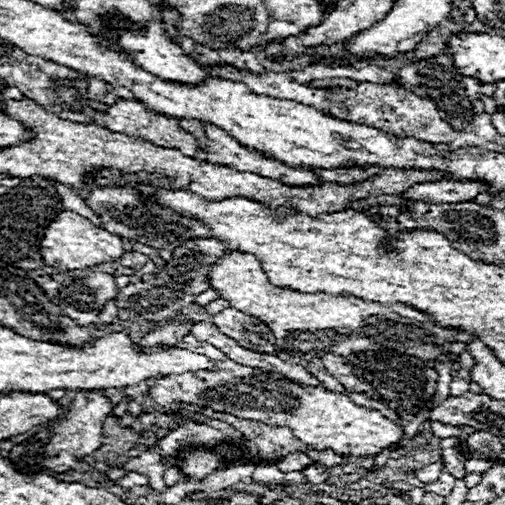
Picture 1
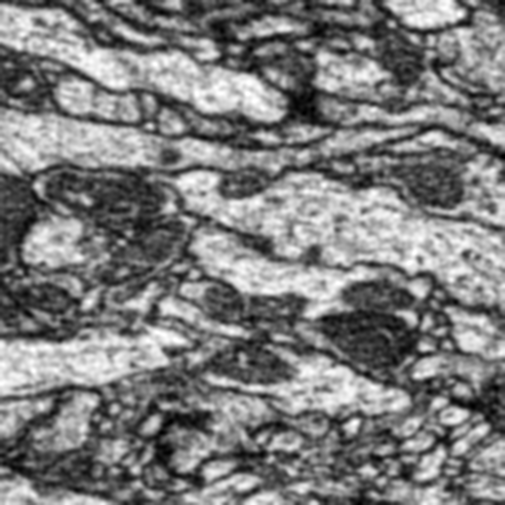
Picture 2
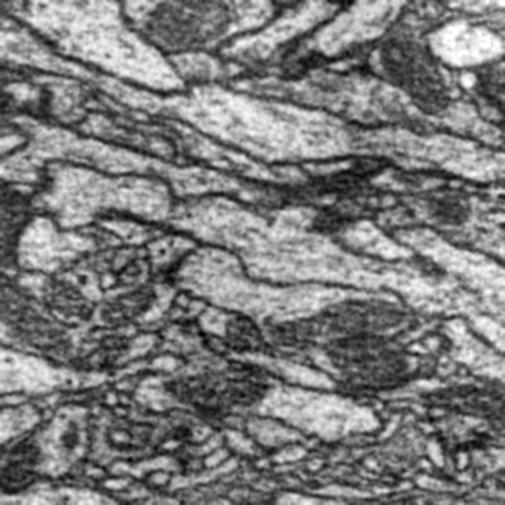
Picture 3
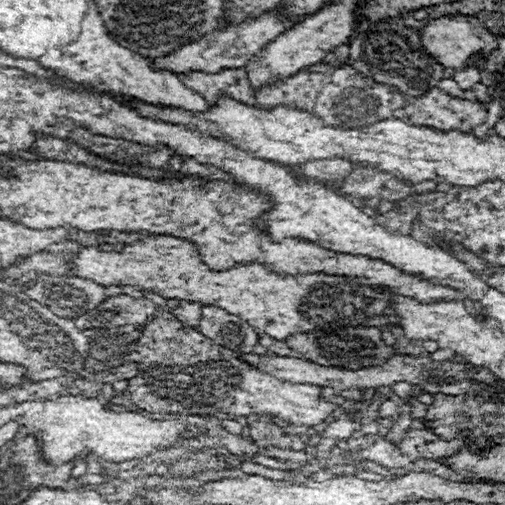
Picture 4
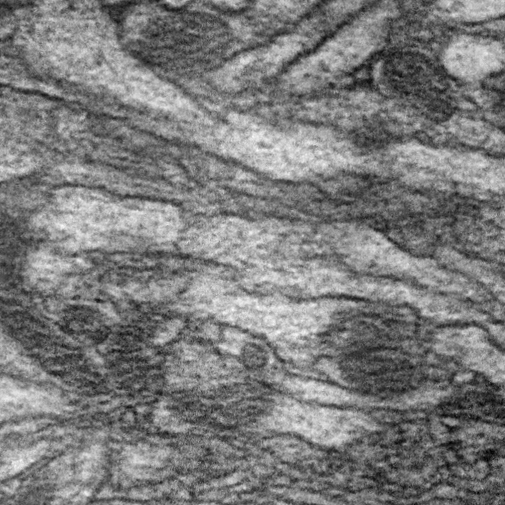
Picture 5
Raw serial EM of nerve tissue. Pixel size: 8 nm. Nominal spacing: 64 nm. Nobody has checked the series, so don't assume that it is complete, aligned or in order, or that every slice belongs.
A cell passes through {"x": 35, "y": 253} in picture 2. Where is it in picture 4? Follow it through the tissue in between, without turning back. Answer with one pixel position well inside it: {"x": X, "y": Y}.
{"x": 10, "y": 242}

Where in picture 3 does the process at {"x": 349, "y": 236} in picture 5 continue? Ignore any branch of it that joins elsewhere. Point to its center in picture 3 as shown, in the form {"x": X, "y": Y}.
{"x": 363, "y": 236}

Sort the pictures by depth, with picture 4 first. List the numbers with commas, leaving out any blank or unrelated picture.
4, 5, 3, 1, 2

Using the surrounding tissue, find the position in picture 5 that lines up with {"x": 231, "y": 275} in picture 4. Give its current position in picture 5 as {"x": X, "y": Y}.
{"x": 252, "y": 298}

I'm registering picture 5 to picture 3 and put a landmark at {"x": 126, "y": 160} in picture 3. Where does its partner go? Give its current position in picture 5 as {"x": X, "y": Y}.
{"x": 135, "y": 182}

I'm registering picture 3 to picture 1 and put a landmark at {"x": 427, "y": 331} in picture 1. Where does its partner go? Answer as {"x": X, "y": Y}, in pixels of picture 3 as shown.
{"x": 412, "y": 316}

